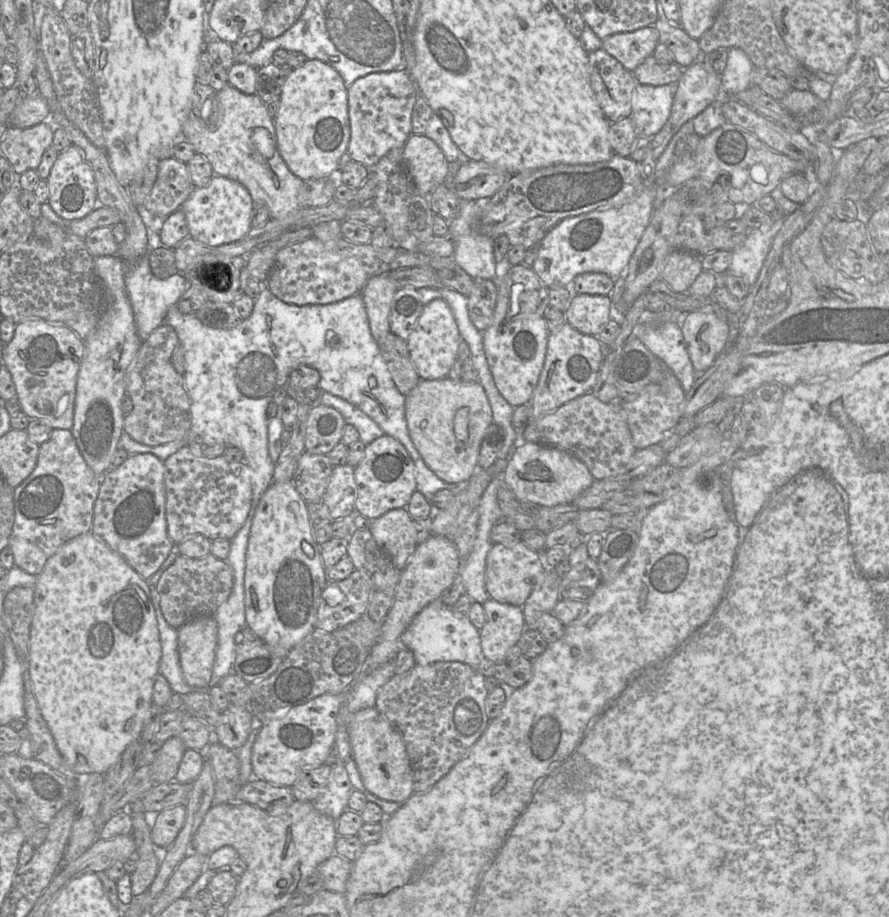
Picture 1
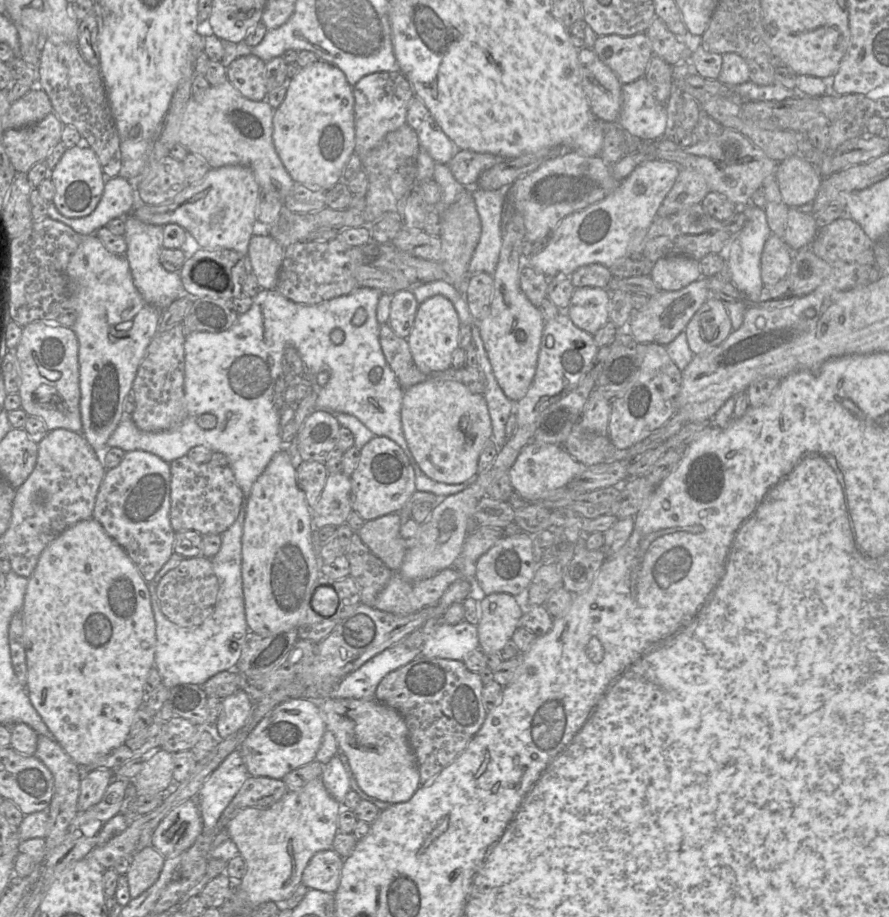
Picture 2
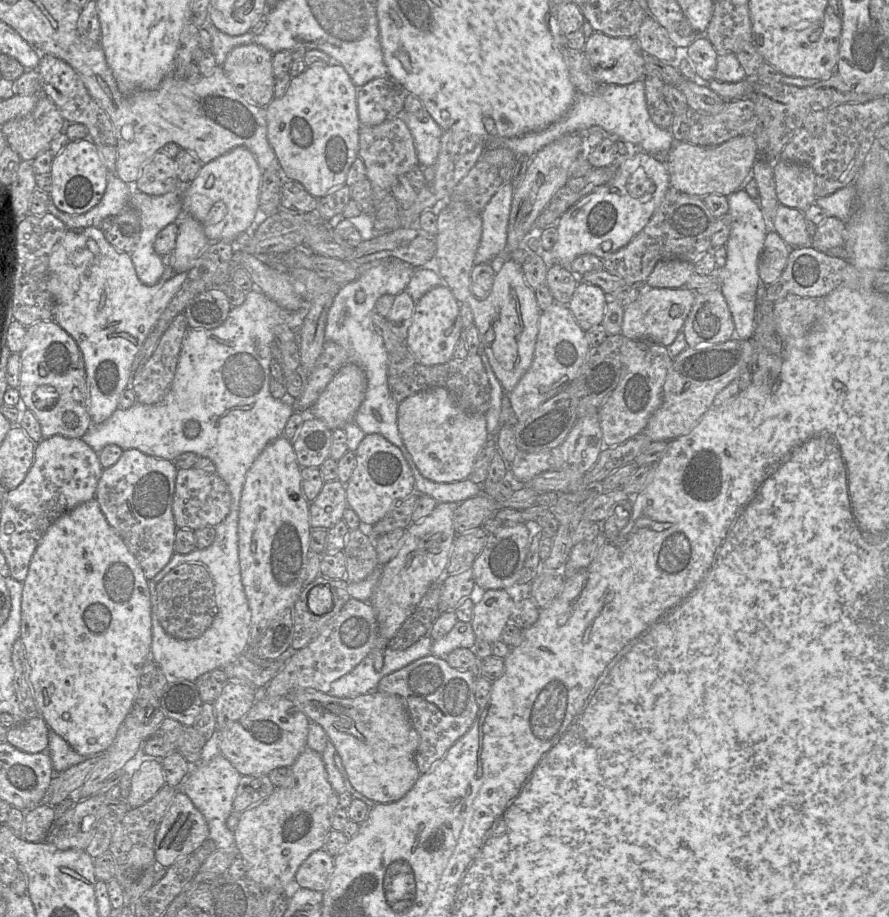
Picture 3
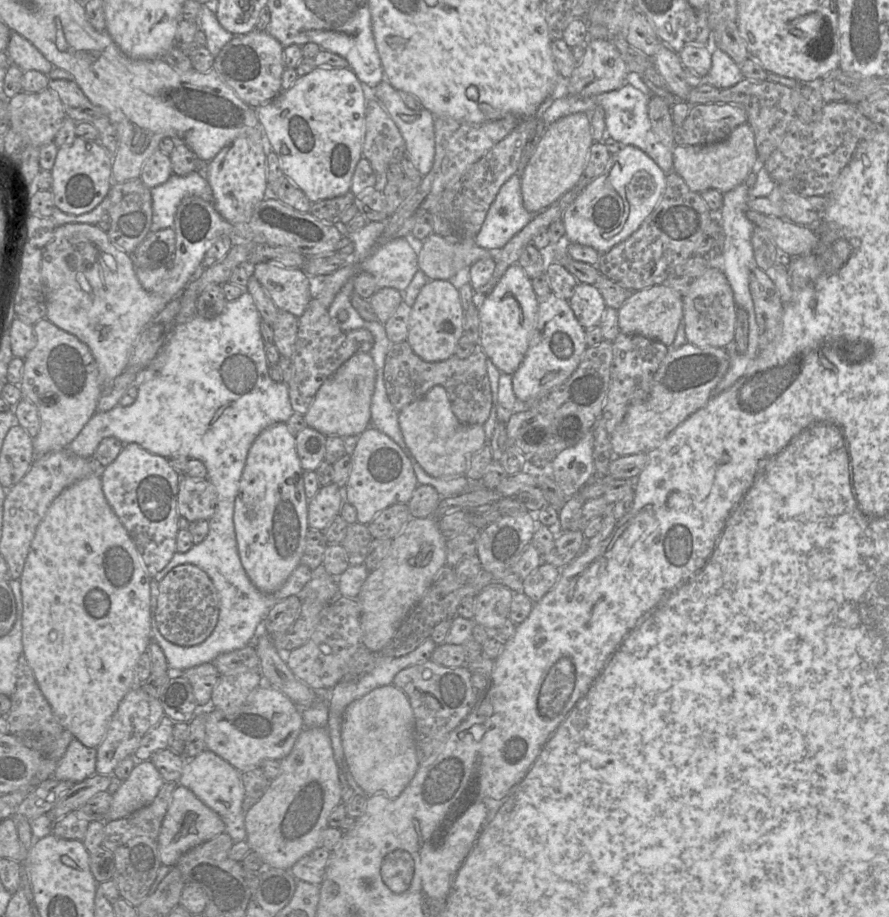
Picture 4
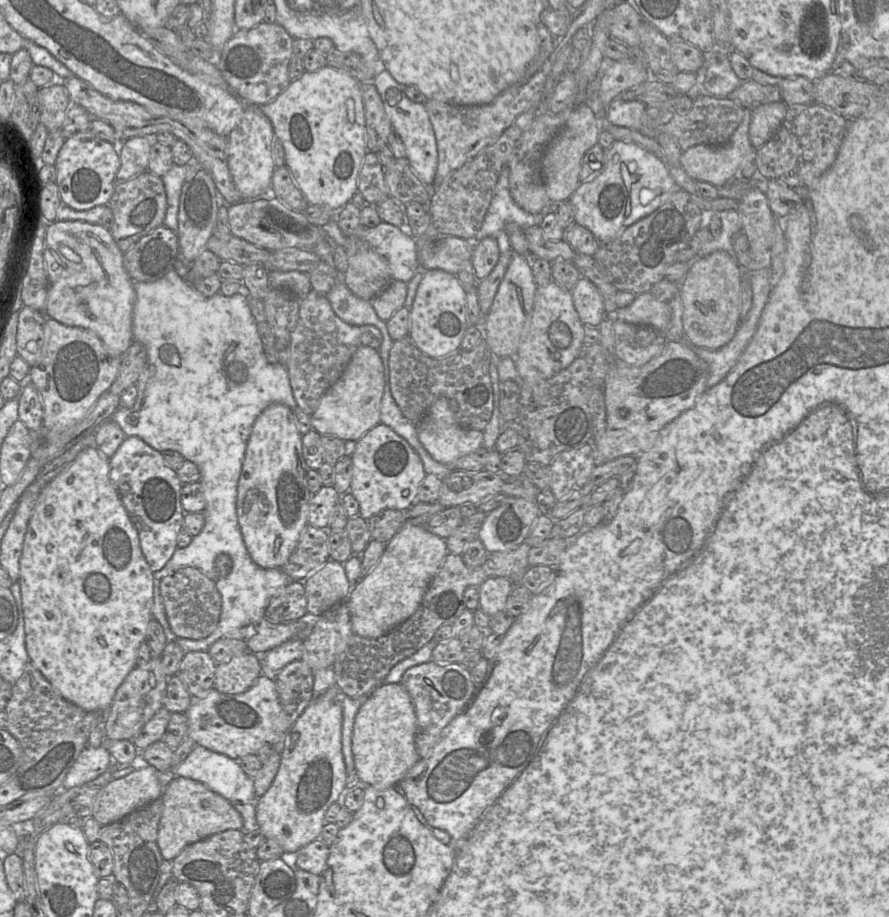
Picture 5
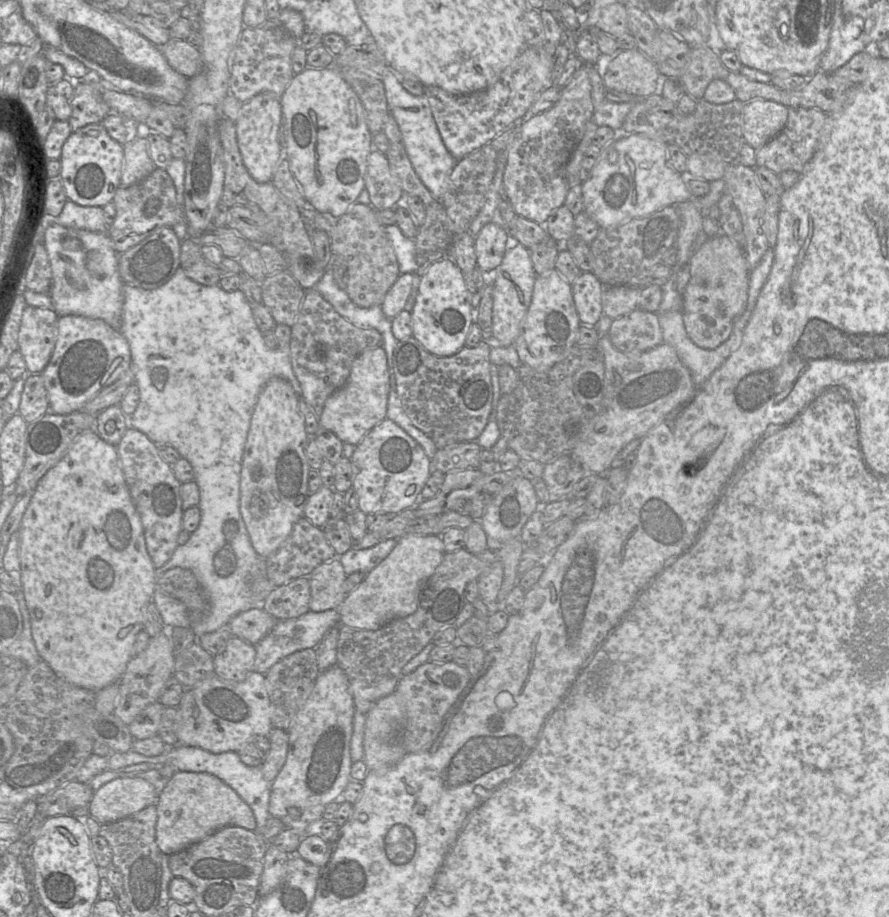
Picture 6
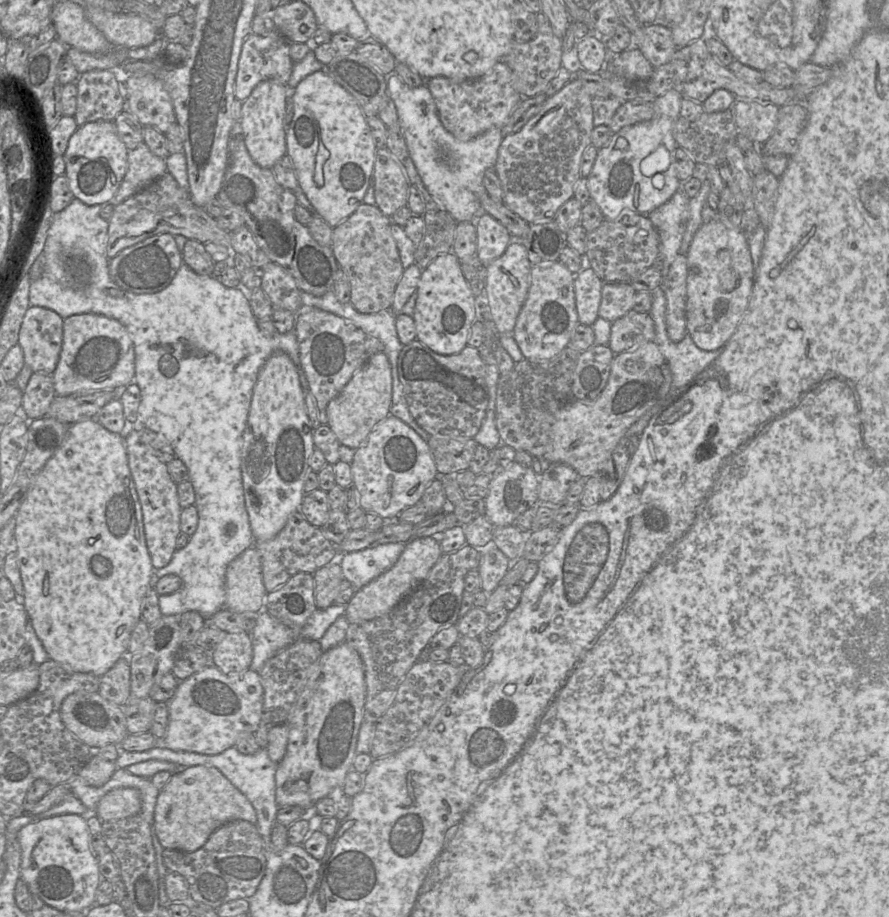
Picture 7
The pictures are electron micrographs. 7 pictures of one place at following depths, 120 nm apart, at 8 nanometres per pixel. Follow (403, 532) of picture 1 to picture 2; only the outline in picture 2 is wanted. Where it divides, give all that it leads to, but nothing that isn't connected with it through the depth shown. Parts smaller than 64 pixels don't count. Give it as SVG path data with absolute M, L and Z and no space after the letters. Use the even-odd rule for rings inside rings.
M391 513L366 521L357 532L371 552L393 572L399 571L408 550L400 537L402 522L398 513Z

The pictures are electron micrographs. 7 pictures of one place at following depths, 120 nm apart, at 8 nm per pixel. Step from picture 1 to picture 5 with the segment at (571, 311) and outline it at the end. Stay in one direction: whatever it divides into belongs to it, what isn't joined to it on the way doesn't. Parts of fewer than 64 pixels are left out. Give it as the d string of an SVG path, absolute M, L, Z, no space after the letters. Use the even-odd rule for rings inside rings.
M580 277L571 294L581 323L590 327L599 327L605 310L604 300L598 288L589 279Z

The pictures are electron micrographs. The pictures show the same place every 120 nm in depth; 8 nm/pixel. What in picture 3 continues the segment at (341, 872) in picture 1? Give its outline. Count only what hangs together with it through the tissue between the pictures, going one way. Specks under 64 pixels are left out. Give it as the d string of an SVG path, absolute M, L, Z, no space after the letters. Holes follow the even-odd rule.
M324 849L311 853L299 866L294 882L310 890L323 892L331 878L334 867L334 857Z

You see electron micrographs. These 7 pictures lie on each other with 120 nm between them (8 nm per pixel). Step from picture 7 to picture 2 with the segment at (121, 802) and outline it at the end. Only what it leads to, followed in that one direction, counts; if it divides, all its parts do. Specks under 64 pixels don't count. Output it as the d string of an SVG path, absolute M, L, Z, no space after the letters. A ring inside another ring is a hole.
M160 749L144 762L141 771L130 780L138 795L150 795L166 791L173 786L173 753Z

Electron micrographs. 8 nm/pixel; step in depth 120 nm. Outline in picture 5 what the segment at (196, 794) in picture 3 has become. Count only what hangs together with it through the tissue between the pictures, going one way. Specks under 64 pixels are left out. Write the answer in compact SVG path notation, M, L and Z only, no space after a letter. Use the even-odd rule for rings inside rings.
M196 744L188 757L176 769L171 769L170 772L174 776L201 782L211 791L227 799L242 816L243 827L241 831L244 834L258 829L256 807L260 797L255 793L254 779L248 777L235 760Z

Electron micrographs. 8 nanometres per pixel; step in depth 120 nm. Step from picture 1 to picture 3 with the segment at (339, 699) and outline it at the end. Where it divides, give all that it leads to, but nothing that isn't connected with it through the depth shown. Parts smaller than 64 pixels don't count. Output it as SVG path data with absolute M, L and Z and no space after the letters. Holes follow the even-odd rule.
M288 697L255 701L250 710L219 732L219 752L241 776L265 776L278 767L291 767L307 747L309 718Z

